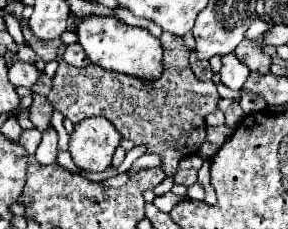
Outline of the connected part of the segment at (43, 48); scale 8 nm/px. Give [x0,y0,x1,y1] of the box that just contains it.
[23,26,62,62]

